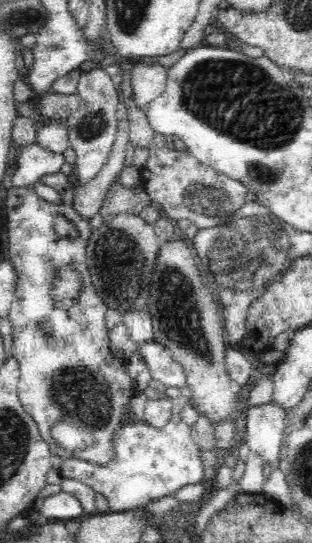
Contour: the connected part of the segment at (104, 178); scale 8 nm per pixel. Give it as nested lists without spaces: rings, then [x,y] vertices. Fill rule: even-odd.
[[[128,119],[119,121],[118,133],[109,159],[89,183],[75,187],[73,206],[85,218],[90,219],[95,213],[101,212],[109,186],[124,168],[125,153],[130,148],[128,131]]]

